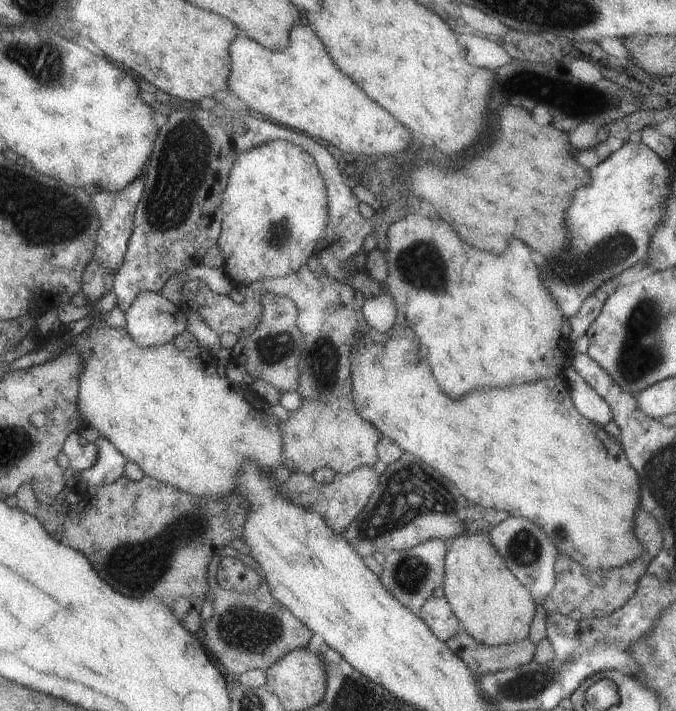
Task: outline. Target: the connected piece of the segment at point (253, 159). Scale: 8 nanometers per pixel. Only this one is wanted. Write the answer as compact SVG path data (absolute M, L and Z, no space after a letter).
M271 140L237 153L220 207L224 215L216 245L223 254L222 268L226 276L240 289L263 278L283 278L297 272L315 254L315 242L321 240L327 226L327 194L315 160L302 148L284 140Z

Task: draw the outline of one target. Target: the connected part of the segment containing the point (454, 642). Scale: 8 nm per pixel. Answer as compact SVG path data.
M459 628L445 642L447 648L477 676L527 664L535 650L535 644L527 637L515 644L485 646L473 640L463 628Z

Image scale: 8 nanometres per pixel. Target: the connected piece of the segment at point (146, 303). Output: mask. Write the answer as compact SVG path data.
M140 292L124 312L125 330L140 347L171 343L186 330L186 313L159 293Z

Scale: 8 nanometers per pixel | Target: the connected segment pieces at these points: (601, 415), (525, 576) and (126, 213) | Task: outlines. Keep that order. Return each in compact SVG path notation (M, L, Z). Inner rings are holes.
M571 364L565 367L562 375L566 379L573 406L581 416L602 427L612 420L610 408L605 400L581 378L581 374L573 370Z
M511 514L487 533L491 546L503 558L509 572L513 573L523 588L527 588L535 604L542 604L543 598L551 592L555 582L554 564L558 553L547 535L533 522Z
M143 177L135 178L133 182L128 182L117 192L101 191L91 195L93 212L99 218L99 230L97 230L97 240L95 250L93 250L93 260L99 262L101 266L116 270L121 266L125 252L127 250L128 238L131 236L133 228L133 217L136 204L139 202L144 185Z

